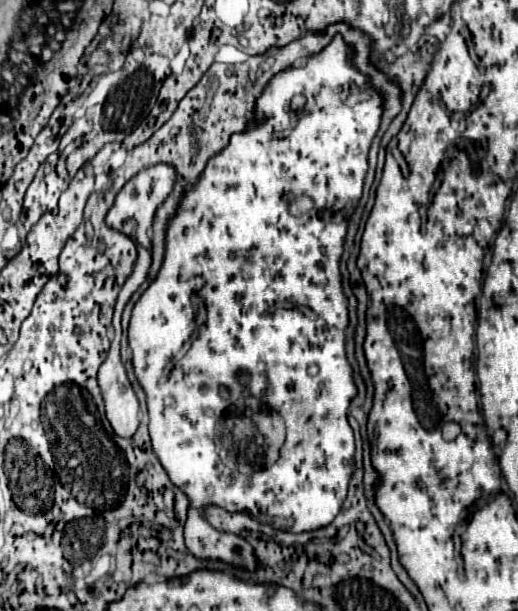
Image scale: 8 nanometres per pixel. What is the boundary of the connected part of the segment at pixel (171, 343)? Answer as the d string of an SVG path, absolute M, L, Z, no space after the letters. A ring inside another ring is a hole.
M334 37L332 43L320 53L308 59L306 67L292 67L286 69L282 73L278 73L276 77L270 79L266 91L258 97L256 101L256 119L250 121L250 127L246 127L244 133L236 133L232 135L228 147L218 153L216 157L210 159L210 163L206 165L206 171L202 173L202 179L182 197L182 203L178 207L176 219L170 221L168 231L166 231L166 257L162 263L162 269L156 277L156 281L144 291L144 295L138 299L138 303L134 305L132 311L132 319L130 319L130 329L128 329L128 341L130 341L130 349L132 349L132 363L134 363L134 373L148 397L148 415L150 415L150 439L152 439L152 447L154 453L158 455L162 467L166 469L170 481L180 487L188 499L190 499L190 515L188 521L184 525L184 537L186 537L186 547L188 551L204 561L226 561L234 567L242 567L248 569L250 573L254 573L260 567L260 561L252 549L252 545L248 541L244 541L242 537L234 535L234 533L226 533L226 531L218 531L212 525L206 523L206 519L202 517L202 507L206 505L218 505L226 511L242 511L242 513L250 513L250 517L260 519L260 521L268 521L274 529L278 531L290 531L290 533L304 533L304 531L316 531L322 529L326 525L330 525L334 521L334 517L338 515L344 499L346 499L346 491L348 491L348 481L352 477L352 455L354 455L354 433L352 427L348 425L346 419L346 411L350 405L350 399L356 395L356 387L352 381L352 369L346 361L346 353L344 353L344 329L348 325L348 301L342 293L342 283L340 283L340 271L338 271L338 263L340 263L340 255L342 255L342 241L346 235L346 219L352 213L352 209L358 205L360 197L362 197L362 185L364 185L364 177L368 171L368 149L370 143L380 127L380 115L382 115L382 99L376 95L376 91L372 91L370 79L360 75L348 61L346 61L346 45L340 37ZM294 95L304 95L306 97L306 107L302 111L292 111L290 109L290 99ZM290 193L294 195L302 195L308 193L314 203L316 209L310 211L308 215L296 219L288 213L288 197ZM200 295L206 303L208 309L208 319L204 323L204 327L200 329L198 337L192 341L190 349L186 351L186 355L174 363L174 367L170 369L172 359L176 357L176 353L184 347L184 343L192 337L194 331L194 311L192 311L192 297ZM304 309L310 309L314 315L304 315ZM238 373L250 373L250 395L262 399L264 403L268 403L274 411L278 411L284 419L286 419L286 441L280 449L280 459L264 469L262 473L254 473L254 475L242 475L240 473L228 469L226 465L222 465L218 453L216 453L216 445L214 445L214 429L216 429L216 421L220 419L220 415L224 413L224 409L242 393L242 387L238 383ZM234 549L240 549L240 553L236 553Z

